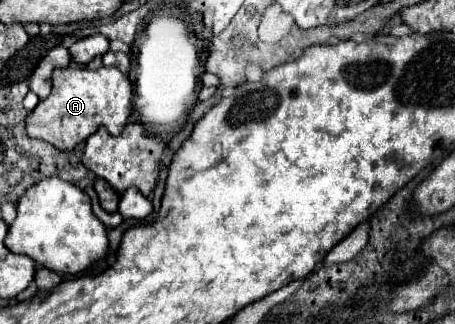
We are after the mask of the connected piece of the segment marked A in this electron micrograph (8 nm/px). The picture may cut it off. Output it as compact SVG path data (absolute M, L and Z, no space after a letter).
M57 68L53 72L53 90L41 100L33 112L25 118L25 130L29 138L53 144L57 150L73 150L85 142L99 126L105 126L109 134L117 136L127 124L131 114L133 86L125 74L117 68L87 70L87 68Z

